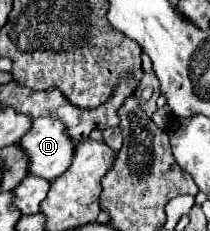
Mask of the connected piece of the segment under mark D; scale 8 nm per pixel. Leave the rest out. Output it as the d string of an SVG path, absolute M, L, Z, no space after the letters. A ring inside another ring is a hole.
M40 116L34 128L22 136L20 146L30 158L30 174L54 180L62 176L74 160L74 140L66 134L66 124L54 116Z

